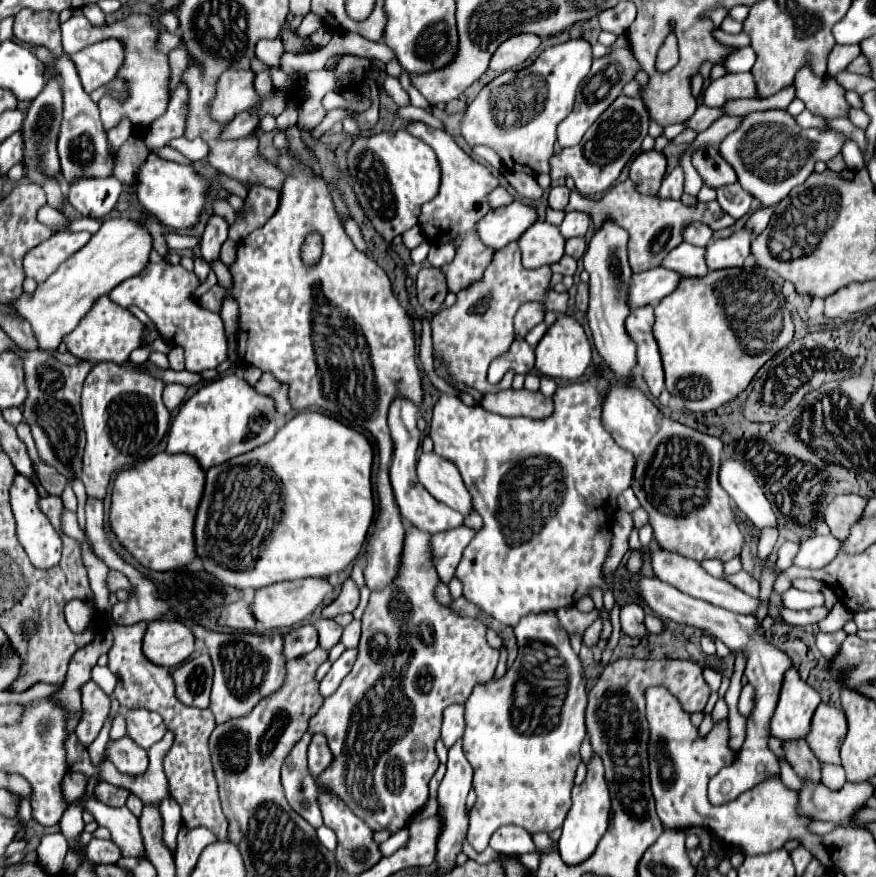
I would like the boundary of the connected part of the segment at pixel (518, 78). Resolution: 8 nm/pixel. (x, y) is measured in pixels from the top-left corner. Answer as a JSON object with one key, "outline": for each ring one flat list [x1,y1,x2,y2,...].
{"outline":[[584,38,568,40,566,44,558,44,544,50,532,66,522,70,508,70,482,88,482,92,474,98,474,102,464,112,462,136,470,146,478,146,478,144,492,146,502,156,502,162,508,170,524,170,534,176,548,174,550,156,554,154,556,126,572,112,576,88,590,72,590,66,592,66,592,46]]}

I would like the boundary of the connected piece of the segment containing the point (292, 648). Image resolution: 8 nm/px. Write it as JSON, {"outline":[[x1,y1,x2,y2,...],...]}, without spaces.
{"outline":[[302,624,284,636,284,656,298,658,312,652,318,646,318,632,312,624]]}

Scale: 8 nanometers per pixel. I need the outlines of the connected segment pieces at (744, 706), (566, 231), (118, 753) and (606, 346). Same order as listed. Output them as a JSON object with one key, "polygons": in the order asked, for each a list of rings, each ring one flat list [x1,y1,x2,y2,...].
{"polygons":[[[746,684,746,686,742,688,742,694,740,694,738,701,738,710,740,710,742,716,748,716,748,714,750,714,752,702,754,702,754,688,752,688,750,684]],[[566,212,564,222,560,224,560,232,564,238,584,236,590,226,590,216,586,212]],[[124,736,122,740,116,740,116,742,108,740,106,756,122,774,138,776,138,774,144,774,144,770,148,768,146,750,136,746,128,736]],[[606,222,590,240,588,250,584,254,584,270,590,274,590,308,588,308,588,322,592,328,592,338,598,354,602,356,604,364,616,374,616,380,622,380,624,384,630,384,630,370,636,366,636,346,630,340,624,320,630,314,630,308,624,300,628,280,632,276,632,270,628,266,626,256,626,244,628,244,628,232,622,230,616,224]]]}

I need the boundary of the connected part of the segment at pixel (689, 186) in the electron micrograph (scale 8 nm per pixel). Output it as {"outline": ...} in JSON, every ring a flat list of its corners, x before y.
{"outline":[[686,152,686,154,682,156,682,160,680,160,680,166,684,168,684,174,686,174,684,192,686,192,686,194,692,194,692,196,696,196,696,194,700,192,700,188,704,186,704,182,702,182,700,174,696,172,696,168,694,168,694,166,692,166,692,162,690,162,690,152]]}

